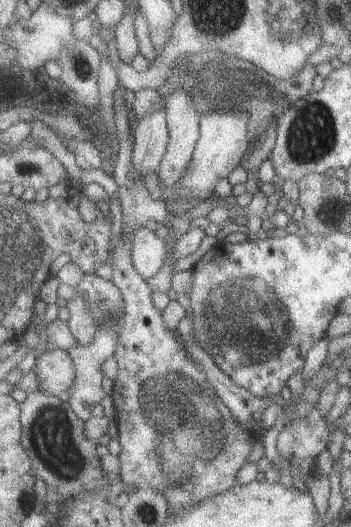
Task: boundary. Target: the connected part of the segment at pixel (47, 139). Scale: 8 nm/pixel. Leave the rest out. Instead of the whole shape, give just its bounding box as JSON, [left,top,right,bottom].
[30,121,82,182]

